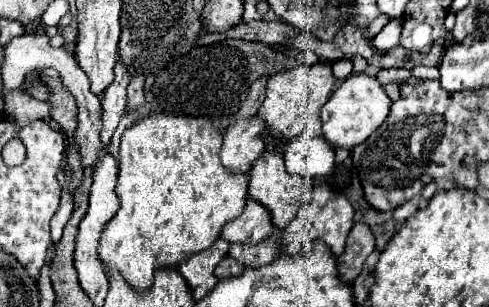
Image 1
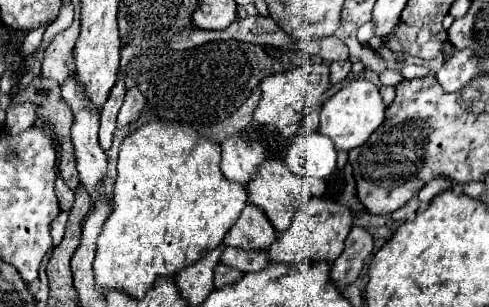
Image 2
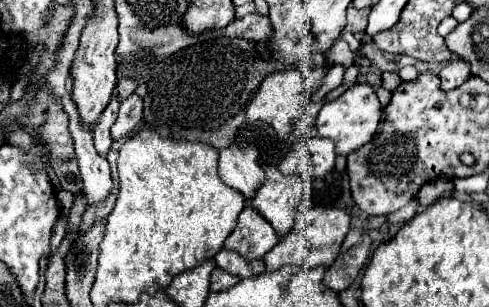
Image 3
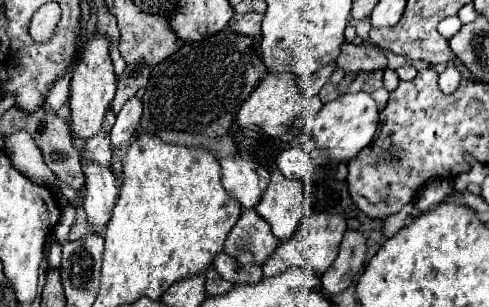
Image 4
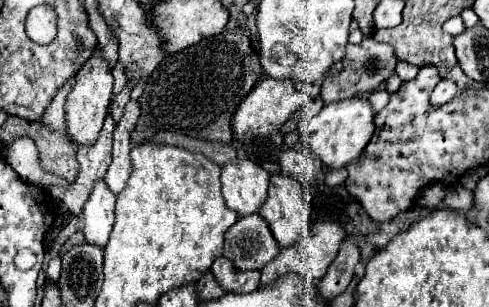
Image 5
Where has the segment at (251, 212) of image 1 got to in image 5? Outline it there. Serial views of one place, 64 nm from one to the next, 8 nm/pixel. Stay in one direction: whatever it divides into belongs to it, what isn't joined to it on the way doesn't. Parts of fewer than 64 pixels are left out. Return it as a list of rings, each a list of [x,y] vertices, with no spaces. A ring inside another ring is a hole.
[[[252,214],[240,218],[224,240],[224,256],[236,264],[236,268],[262,270],[268,260],[274,260],[280,252],[268,224],[262,216]]]

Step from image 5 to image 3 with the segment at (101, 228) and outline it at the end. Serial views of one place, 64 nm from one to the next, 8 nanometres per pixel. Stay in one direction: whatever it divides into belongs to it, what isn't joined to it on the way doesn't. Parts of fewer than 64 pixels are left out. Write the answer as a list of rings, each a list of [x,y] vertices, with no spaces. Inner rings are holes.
[[[64,96],[64,110],[70,118],[70,134],[74,140],[74,150],[80,166],[80,174],[84,180],[84,196],[88,200],[88,206],[98,206],[108,198],[112,192],[112,176],[110,176],[110,166],[108,160],[102,158],[92,144],[92,130],[80,124],[76,106],[70,96]]]

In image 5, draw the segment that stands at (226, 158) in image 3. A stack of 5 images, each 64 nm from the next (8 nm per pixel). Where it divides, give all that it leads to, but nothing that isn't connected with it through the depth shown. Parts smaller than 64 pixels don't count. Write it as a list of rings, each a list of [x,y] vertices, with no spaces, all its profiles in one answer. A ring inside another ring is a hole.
[[[250,160],[226,164],[222,168],[222,194],[226,206],[234,210],[238,218],[258,212],[266,200],[268,180],[270,174]]]

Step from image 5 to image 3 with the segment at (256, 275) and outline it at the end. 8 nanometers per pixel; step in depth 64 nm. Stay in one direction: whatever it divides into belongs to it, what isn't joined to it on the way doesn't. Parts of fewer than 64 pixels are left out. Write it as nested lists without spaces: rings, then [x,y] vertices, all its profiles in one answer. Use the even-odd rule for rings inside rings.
[[[222,250],[216,254],[214,258],[216,266],[222,268],[228,274],[234,274],[238,278],[250,278],[256,274],[264,272],[264,262],[262,260],[244,260],[242,256],[238,256],[232,250]]]

